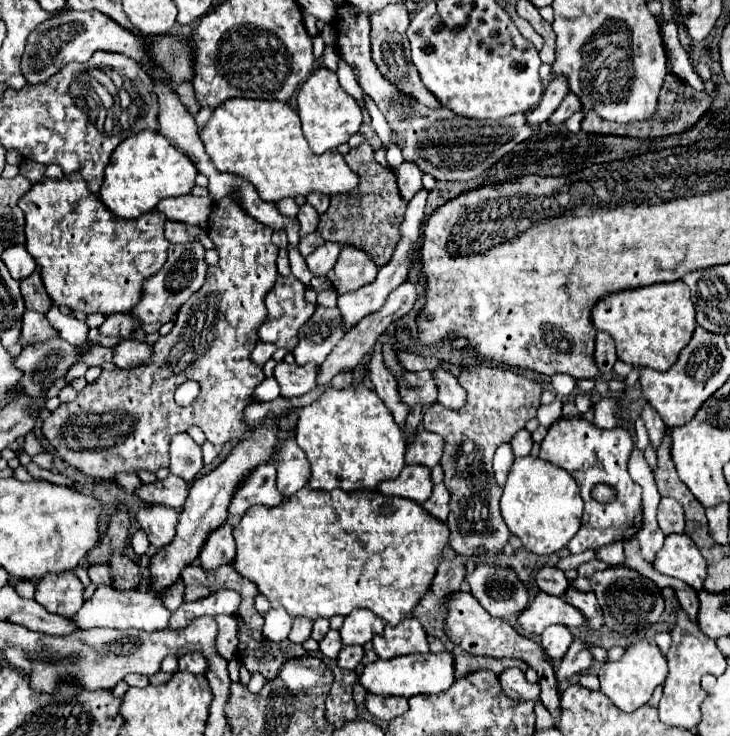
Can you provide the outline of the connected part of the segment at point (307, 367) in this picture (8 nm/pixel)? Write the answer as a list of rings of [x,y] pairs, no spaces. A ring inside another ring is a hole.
[[[279,362],[275,366],[275,380],[281,386],[281,396],[283,398],[293,398],[293,396],[303,396],[315,388],[315,376],[317,376],[317,366],[315,364],[287,364]]]

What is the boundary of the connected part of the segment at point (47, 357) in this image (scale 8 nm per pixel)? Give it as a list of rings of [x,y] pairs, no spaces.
[[[55,338],[55,340],[49,340],[45,344],[35,344],[35,346],[25,346],[23,352],[15,358],[15,366],[19,370],[23,370],[23,392],[21,394],[27,394],[27,396],[33,396],[37,398],[39,402],[43,402],[45,398],[45,392],[47,388],[51,386],[51,382],[57,378],[57,376],[65,376],[69,372],[69,368],[77,362],[85,362],[87,366],[101,366],[101,362],[111,362],[113,358],[113,348],[105,348],[105,346],[95,346],[89,354],[79,354],[77,348],[73,348],[67,340],[63,338]]]

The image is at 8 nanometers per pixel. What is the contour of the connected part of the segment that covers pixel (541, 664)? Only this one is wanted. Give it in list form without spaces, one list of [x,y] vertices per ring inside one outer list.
[[[465,592],[455,594],[449,600],[449,616],[445,620],[445,634],[451,638],[455,646],[461,646],[465,652],[473,656],[489,656],[489,658],[517,658],[523,660],[527,666],[537,670],[539,674],[539,684],[541,684],[541,702],[549,710],[549,714],[557,720],[561,716],[561,704],[559,704],[559,690],[557,690],[557,680],[555,680],[555,668],[545,656],[545,650],[541,644],[537,644],[533,638],[521,636],[509,622],[501,618],[493,618],[481,604]]]

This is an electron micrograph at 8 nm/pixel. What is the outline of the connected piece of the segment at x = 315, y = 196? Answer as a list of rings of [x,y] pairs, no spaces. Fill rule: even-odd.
[[[311,192],[311,194],[307,194],[307,202],[309,202],[319,214],[323,214],[323,212],[329,208],[329,196],[327,196],[327,194],[321,194],[321,192]]]

